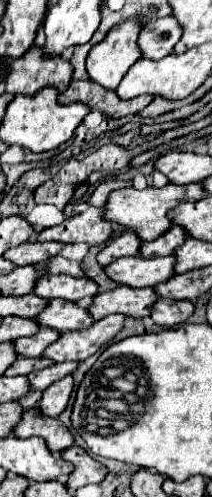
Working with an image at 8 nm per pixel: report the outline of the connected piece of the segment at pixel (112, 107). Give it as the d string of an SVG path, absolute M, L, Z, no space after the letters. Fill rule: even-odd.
M72 80L70 86L66 88L64 94L58 96L60 104L72 104L72 102L82 102L90 110L100 110L112 118L122 118L130 114L138 114L144 106L148 106L154 98L152 96L138 96L132 100L120 100L116 98L114 90L106 90L102 86L96 86L96 82L84 80Z

